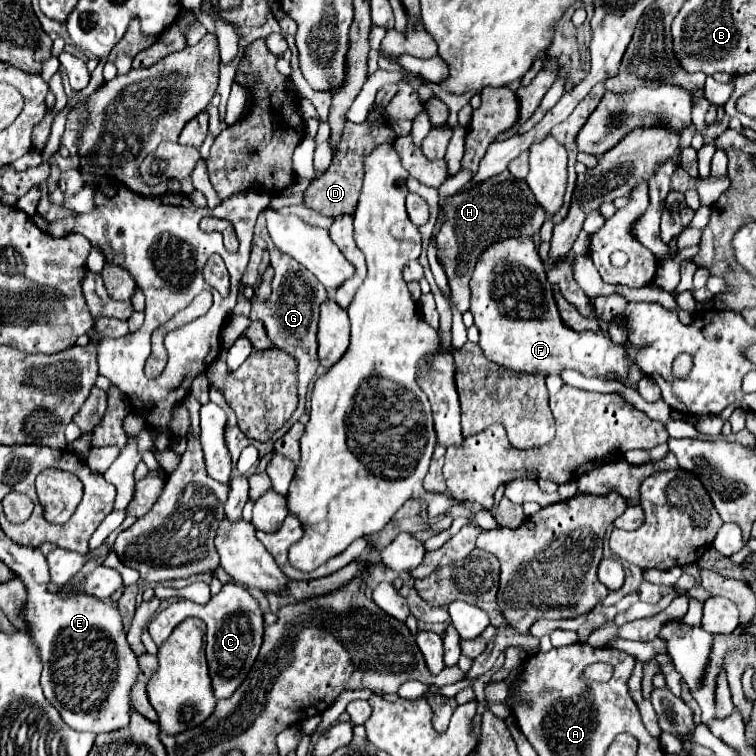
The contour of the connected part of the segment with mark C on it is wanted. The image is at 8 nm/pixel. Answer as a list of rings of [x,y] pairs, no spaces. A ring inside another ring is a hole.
[[[227,582],[219,594],[211,596],[207,604],[195,604],[195,602],[175,602],[167,606],[163,612],[159,612],[147,626],[153,642],[159,646],[163,644],[173,628],[183,622],[187,616],[197,616],[205,620],[207,624],[207,662],[209,662],[209,672],[215,688],[217,698],[229,698],[239,684],[245,680],[247,672],[257,660],[259,648],[263,644],[263,632],[265,632],[265,620],[259,602],[239,584]]]

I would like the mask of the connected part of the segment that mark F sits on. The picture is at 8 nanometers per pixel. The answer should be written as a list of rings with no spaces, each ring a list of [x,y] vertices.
[[[509,238],[493,244],[481,254],[471,276],[471,312],[475,316],[475,326],[481,332],[479,346],[483,348],[487,360],[499,364],[501,368],[545,376],[561,376],[563,370],[577,370],[587,378],[621,384],[629,378],[631,358],[627,356],[625,346],[613,344],[605,332],[575,332],[563,324],[553,298],[553,286],[545,276],[545,266],[531,238]]]

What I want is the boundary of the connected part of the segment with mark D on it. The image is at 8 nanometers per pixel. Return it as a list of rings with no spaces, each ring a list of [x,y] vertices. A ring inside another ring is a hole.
[[[365,120],[361,124],[347,124],[341,136],[341,142],[337,144],[333,162],[329,166],[329,170],[311,182],[311,186],[305,190],[305,198],[303,204],[323,216],[331,216],[337,218],[341,214],[353,214],[357,200],[359,200],[359,192],[361,192],[361,184],[363,184],[363,160],[365,156],[369,156],[379,144],[389,144],[397,138],[395,130],[387,124],[387,122],[371,122]]]

